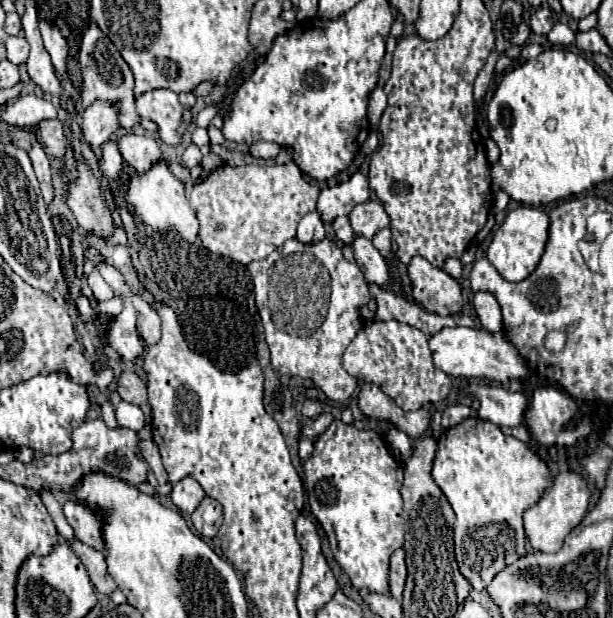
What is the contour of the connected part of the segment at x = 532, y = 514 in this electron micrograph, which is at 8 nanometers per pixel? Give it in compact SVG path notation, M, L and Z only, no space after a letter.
M572 471L560 473L554 479L552 489L546 489L542 499L524 511L524 531L526 531L528 543L536 551L556 553L562 547L566 535L584 519L588 511L588 503L590 503L590 489L584 483L584 479Z

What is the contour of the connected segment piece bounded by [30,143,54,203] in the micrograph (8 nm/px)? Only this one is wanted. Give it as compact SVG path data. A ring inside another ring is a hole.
M34 143L30 149L30 159L32 159L32 167L36 171L40 189L42 189L42 197L46 203L52 203L54 199L54 185L52 185L52 161L50 157L44 153L40 143Z

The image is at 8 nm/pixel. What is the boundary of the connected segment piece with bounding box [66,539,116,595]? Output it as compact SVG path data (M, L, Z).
M66 541L74 553L78 555L78 559L84 563L84 567L88 569L88 575L90 575L90 581L94 583L94 587L100 591L100 593L106 593L110 595L114 589L116 589L116 583L114 579L108 575L108 569L106 569L106 559L104 559L104 553L80 543L80 541Z

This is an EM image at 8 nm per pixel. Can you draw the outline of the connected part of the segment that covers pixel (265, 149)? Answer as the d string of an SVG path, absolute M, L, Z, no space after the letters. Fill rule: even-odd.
M260 141L260 143L252 143L250 145L250 155L252 157L262 157L262 159L274 159L280 151L280 145L278 143L266 143L266 141Z

